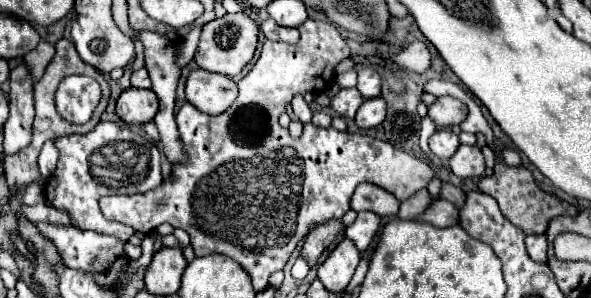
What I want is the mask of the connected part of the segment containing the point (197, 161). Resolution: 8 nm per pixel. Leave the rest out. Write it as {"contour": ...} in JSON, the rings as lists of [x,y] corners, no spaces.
{"contour":[[[308,20],[306,24],[312,28],[308,26],[304,32],[306,26],[300,26],[302,36],[294,46],[270,40],[262,44],[264,48],[260,58],[238,82],[240,94],[224,114],[208,116],[196,110],[192,104],[184,102],[176,114],[176,124],[190,158],[188,164],[172,168],[172,176],[152,192],[134,196],[104,196],[100,200],[102,214],[108,220],[128,222],[136,232],[144,234],[152,232],[162,222],[168,222],[174,228],[182,228],[190,234],[196,256],[218,252],[230,256],[246,270],[280,270],[288,262],[298,242],[302,242],[314,226],[330,218],[342,218],[350,210],[352,192],[360,182],[376,184],[394,194],[400,202],[426,188],[434,176],[434,170],[426,162],[400,148],[394,148],[388,142],[372,136],[338,132],[332,126],[314,126],[312,123],[303,126],[299,138],[292,138],[288,129],[278,124],[278,116],[286,112],[292,96],[304,92],[322,94],[330,90],[330,84],[336,82],[336,64],[350,56],[350,48],[334,24],[322,20]]]}

